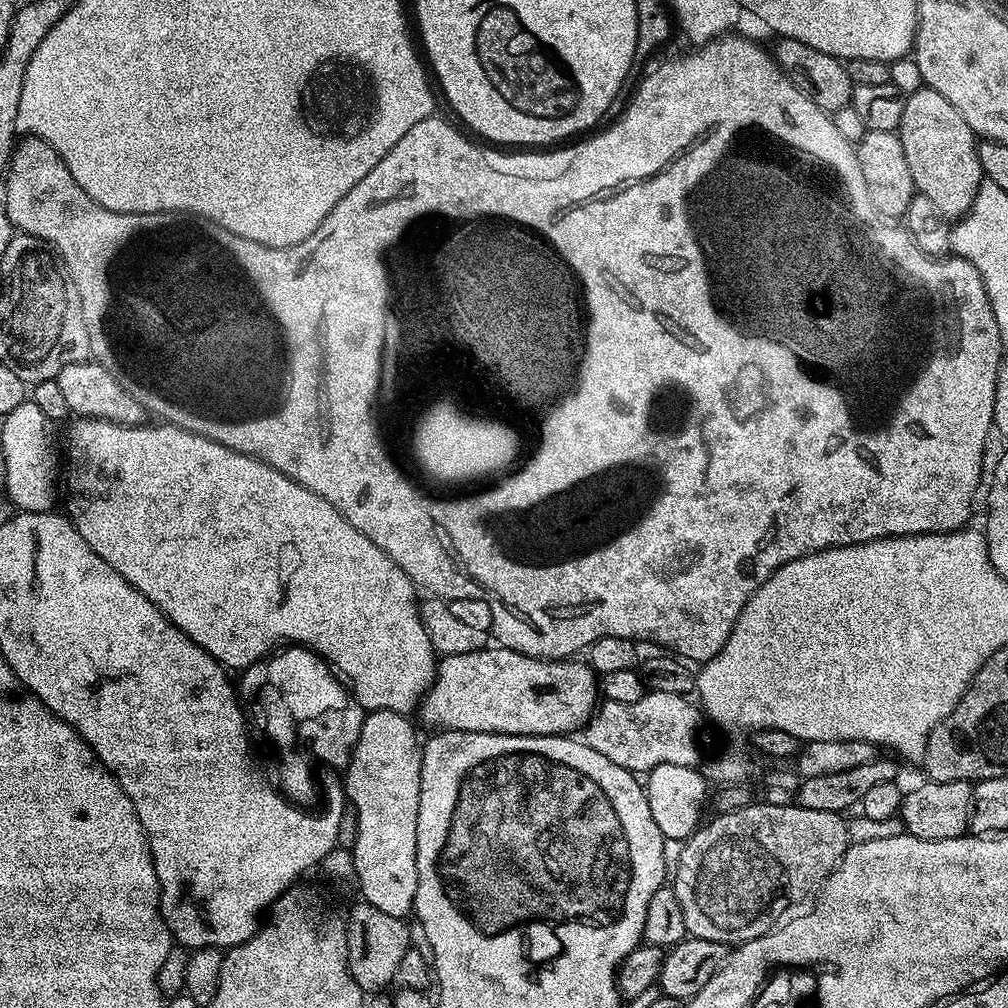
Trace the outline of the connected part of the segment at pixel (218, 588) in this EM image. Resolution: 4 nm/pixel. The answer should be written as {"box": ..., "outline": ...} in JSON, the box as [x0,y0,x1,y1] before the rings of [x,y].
{"box":[66,418,438,713],"outline":[[[76,418],[67,425],[69,496],[66,515],[78,534],[86,538],[90,550],[110,562],[110,566],[114,566],[114,570],[130,582],[130,586],[146,594],[146,598],[160,608],[170,623],[178,626],[178,630],[185,632],[195,644],[202,646],[202,650],[209,652],[225,669],[248,668],[255,660],[263,661],[277,647],[276,640],[288,640],[284,642],[310,648],[317,656],[327,660],[346,681],[352,697],[366,710],[415,713],[436,676],[438,654],[432,648],[430,634],[426,634],[426,626],[420,617],[420,604],[416,600],[418,588],[410,577],[386,553],[378,550],[366,534],[354,530],[354,526],[350,526],[350,522],[346,522],[346,518],[342,518],[342,514],[338,514],[326,498],[306,490],[297,480],[291,480],[253,456],[230,450],[210,438],[187,432],[185,428],[175,428],[167,422],[152,423],[156,424],[115,424],[109,420]]]}

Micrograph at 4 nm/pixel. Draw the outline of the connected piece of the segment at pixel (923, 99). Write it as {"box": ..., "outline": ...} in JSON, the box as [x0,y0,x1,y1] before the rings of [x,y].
{"box":[898,86,982,222],"outline":[[[925,86],[906,97],[898,135],[902,142],[902,150],[906,150],[910,178],[914,178],[919,195],[930,198],[930,202],[934,202],[936,209],[949,221],[955,222],[966,215],[982,183],[978,137],[970,130],[966,118],[962,118],[958,109],[951,102],[946,102],[946,98],[938,94],[938,90]]]}

